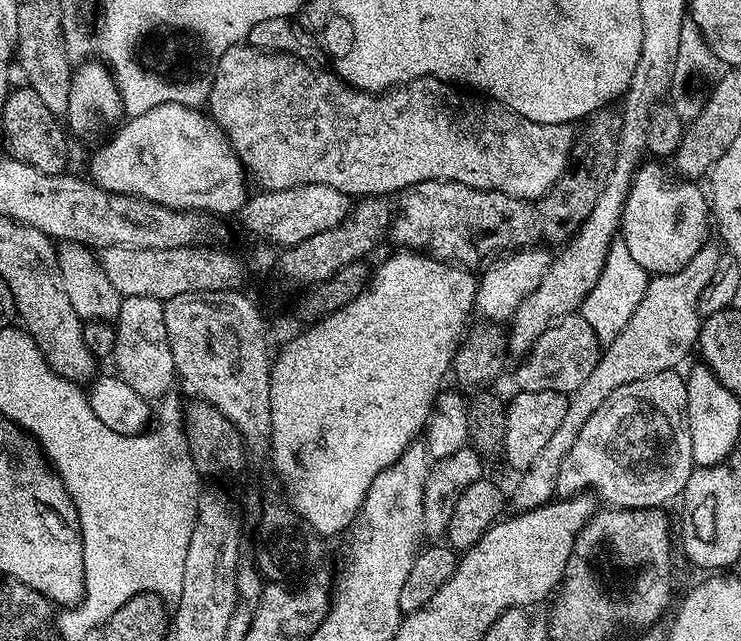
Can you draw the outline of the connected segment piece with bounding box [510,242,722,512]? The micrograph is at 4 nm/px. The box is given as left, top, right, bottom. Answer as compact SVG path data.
M708 242L698 250L698 254L694 254L694 258L690 258L690 262L686 262L686 266L682 266L682 270L665 276L653 275L649 279L648 289L625 328L612 342L607 343L600 361L594 370L590 370L590 378L586 378L586 382L582 382L582 386L568 396L566 418L562 418L554 438L550 438L546 450L542 450L542 454L538 454L538 458L534 458L534 462L519 477L516 493L510 496L511 507L513 504L516 512L529 512L552 503L556 496L558 470L562 470L566 454L570 454L574 442L578 442L578 434L582 434L582 426L586 426L590 414L594 414L594 410L598 410L598 406L602 406L602 402L606 402L606 398L610 398L618 386L626 386L638 378L659 372L679 369L679 364L694 352L702 323L700 296L721 267L719 250Z

